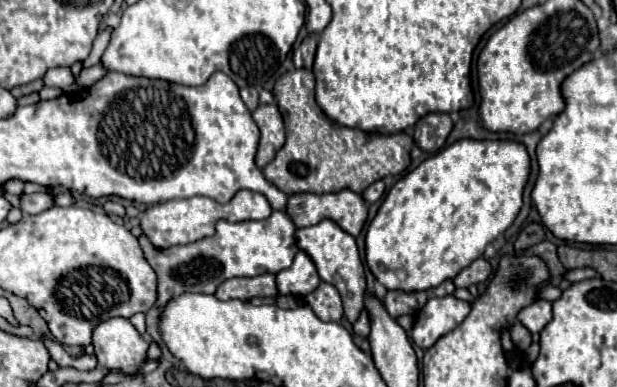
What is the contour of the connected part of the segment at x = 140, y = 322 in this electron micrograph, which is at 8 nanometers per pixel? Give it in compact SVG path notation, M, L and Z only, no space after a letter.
M137 313L130 318L131 323L139 331L141 336L149 343L152 342L151 336L146 332L146 321L144 313Z

